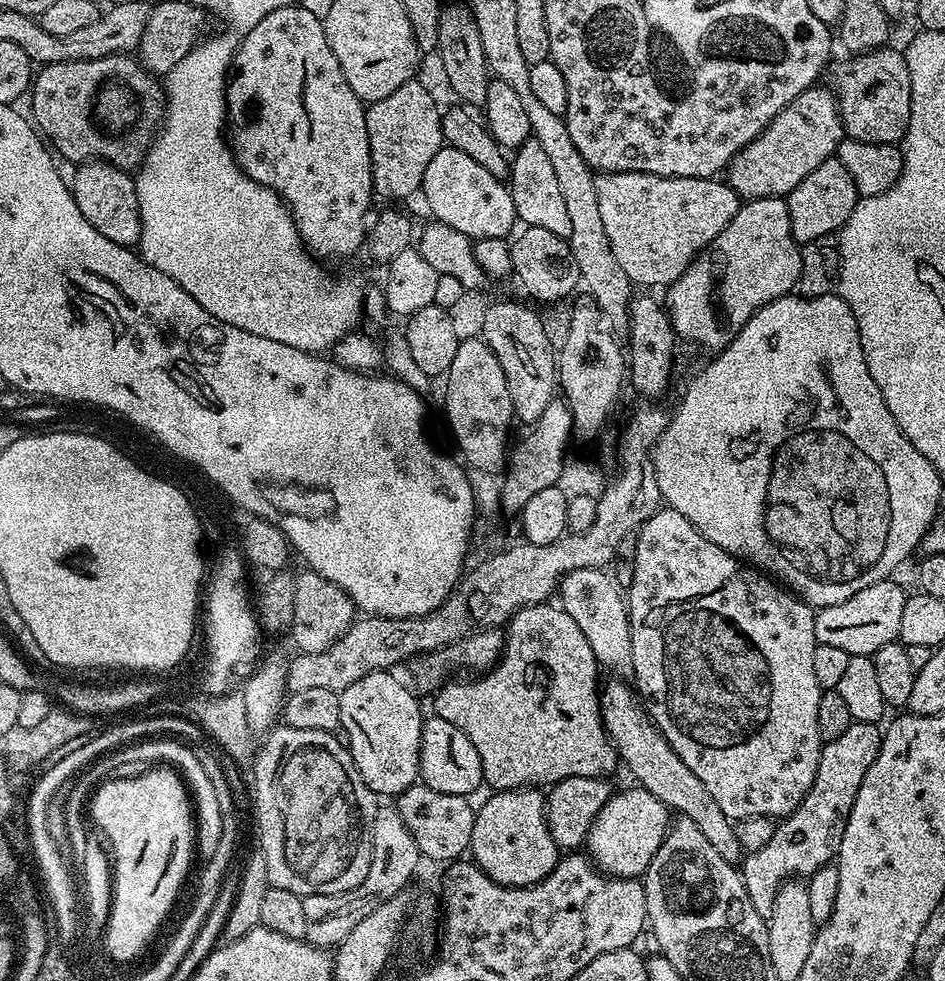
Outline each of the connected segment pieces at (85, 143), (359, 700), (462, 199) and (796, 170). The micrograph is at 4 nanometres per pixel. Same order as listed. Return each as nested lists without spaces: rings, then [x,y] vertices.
[[[128,54],[43,65],[33,77],[31,96],[30,114],[35,127],[56,146],[55,151],[60,152],[65,161],[81,164],[89,160],[105,160],[125,170],[135,169],[143,163],[166,107],[166,92],[161,81]]]
[[[388,670],[366,674],[366,678],[358,678],[354,686],[346,686],[346,690],[339,693],[340,728],[348,735],[346,747],[351,763],[356,763],[356,772],[370,791],[389,798],[399,796],[411,784],[417,783],[420,775],[420,732],[424,729],[426,719],[425,713],[420,713],[420,704],[415,694],[398,677],[392,675],[396,674]]]
[[[447,146],[438,150],[434,158],[430,158],[430,166],[426,166],[424,183],[422,185],[422,197],[428,203],[428,208],[433,212],[435,219],[446,226],[454,226],[458,234],[466,234],[468,239],[475,242],[486,238],[505,239],[512,227],[517,227],[516,202],[511,191],[504,189],[505,185],[490,170],[478,166],[474,158],[462,154],[462,150],[454,150]]]
[[[821,86],[807,88],[790,106],[782,109],[773,120],[758,134],[758,138],[747,144],[736,156],[735,160],[726,169],[726,183],[735,190],[741,201],[747,202],[758,198],[770,198],[771,196],[787,197],[789,192],[810,174],[810,170],[818,170],[822,162],[833,159],[836,148],[841,140],[845,139],[844,124],[840,120],[840,107],[836,105],[836,97]]]

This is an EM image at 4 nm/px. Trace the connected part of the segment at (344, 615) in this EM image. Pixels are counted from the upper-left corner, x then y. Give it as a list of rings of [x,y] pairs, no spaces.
[[[303,570],[295,573],[291,585],[293,594],[293,622],[290,627],[292,640],[297,644],[301,653],[318,654],[327,652],[330,645],[357,619],[358,609],[347,594],[332,580],[322,578],[317,572]]]

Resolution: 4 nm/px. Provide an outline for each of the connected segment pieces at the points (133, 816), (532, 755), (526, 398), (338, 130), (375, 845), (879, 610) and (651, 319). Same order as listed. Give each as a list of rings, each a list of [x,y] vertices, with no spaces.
[[[152,766],[141,776],[124,776],[121,780],[108,780],[104,785],[97,787],[90,796],[90,820],[93,825],[104,831],[103,839],[110,849],[110,860],[114,865],[114,879],[112,882],[112,907],[108,910],[110,926],[105,927],[108,934],[108,948],[113,948],[116,956],[131,955],[135,948],[140,948],[141,942],[148,940],[148,932],[154,932],[159,925],[165,923],[168,911],[172,908],[172,903],[176,900],[176,895],[180,892],[180,883],[184,880],[184,875],[188,872],[188,863],[194,857],[194,808],[190,803],[190,793],[186,787],[185,781],[173,769],[167,766]]]
[[[555,603],[531,604],[528,608],[518,610],[508,621],[504,637],[504,650],[500,653],[500,659],[496,661],[495,668],[477,675],[475,678],[468,678],[472,680],[454,681],[455,679],[453,679],[451,682],[441,684],[435,693],[437,696],[434,712],[435,715],[446,718],[446,722],[458,726],[458,730],[462,730],[462,734],[466,734],[466,738],[470,738],[470,742],[474,742],[474,750],[478,750],[478,758],[482,762],[484,784],[487,787],[490,786],[489,789],[508,792],[511,788],[551,786],[566,778],[594,778],[595,776],[608,778],[611,777],[611,772],[618,768],[618,757],[616,748],[608,739],[600,717],[600,689],[602,687],[600,674],[602,675],[602,668],[597,663],[594,650],[586,640],[586,634],[582,634],[582,630],[578,630],[578,622],[574,622],[574,618],[570,618],[570,614],[566,614],[564,609]]]
[[[500,300],[485,310],[478,332],[501,363],[515,419],[535,425],[558,388],[558,356],[543,322],[530,309],[512,300]]]
[[[295,3],[266,14],[266,18],[262,18],[262,22],[258,22],[258,26],[254,26],[254,30],[250,30],[242,37],[240,45],[236,47],[236,52],[232,55],[226,99],[228,102],[226,128],[230,133],[232,155],[236,157],[236,165],[251,180],[267,188],[272,188],[284,199],[285,204],[292,211],[296,229],[300,239],[304,241],[305,248],[313,256],[324,262],[344,260],[347,256],[354,255],[359,248],[361,251],[366,244],[366,220],[364,224],[364,215],[367,214],[372,200],[374,201],[370,138],[366,138],[366,118],[364,117],[366,104],[365,101],[356,97],[354,90],[350,90],[350,82],[346,82],[346,74],[342,74],[342,66],[338,66],[338,58],[334,58],[334,50],[330,50],[330,42],[326,42],[323,19],[310,14],[310,10],[299,7]]]
[[[395,806],[380,808],[373,814],[370,839],[370,870],[361,884],[342,894],[314,894],[302,899],[302,911],[306,917],[306,934],[303,939],[316,948],[335,950],[352,933],[354,926],[362,922],[362,918],[366,918],[377,906],[382,906],[386,898],[394,898],[394,894],[405,891],[416,867],[422,863],[414,836],[410,834],[410,830],[406,830],[406,822],[402,822]]]
[[[892,578],[879,580],[866,586],[866,590],[858,590],[846,602],[819,609],[814,618],[816,643],[838,646],[838,650],[846,650],[849,656],[870,657],[882,646],[893,643],[899,637],[902,610],[908,601],[903,586],[894,581]]]
[[[640,294],[633,295],[632,301],[630,302],[630,306],[628,307],[628,334],[626,337],[626,343],[628,343],[628,348],[626,344],[626,372],[630,377],[630,384],[633,384],[634,387],[637,388],[638,391],[641,392],[641,397],[644,398],[656,398],[652,396],[660,396],[664,391],[668,388],[668,383],[672,380],[672,355],[676,352],[676,344],[678,345],[678,337],[675,332],[672,331],[672,320],[669,319],[665,305],[663,303],[660,304],[655,300],[652,296],[640,296]]]

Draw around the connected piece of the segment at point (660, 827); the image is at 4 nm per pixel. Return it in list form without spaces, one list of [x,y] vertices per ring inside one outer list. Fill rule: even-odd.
[[[631,787],[625,792],[617,791],[606,806],[602,806],[598,818],[594,818],[590,826],[586,841],[586,852],[592,863],[605,876],[621,876],[623,880],[643,877],[658,846],[662,846],[670,823],[670,809],[661,800],[654,798],[654,794],[645,788]]]

